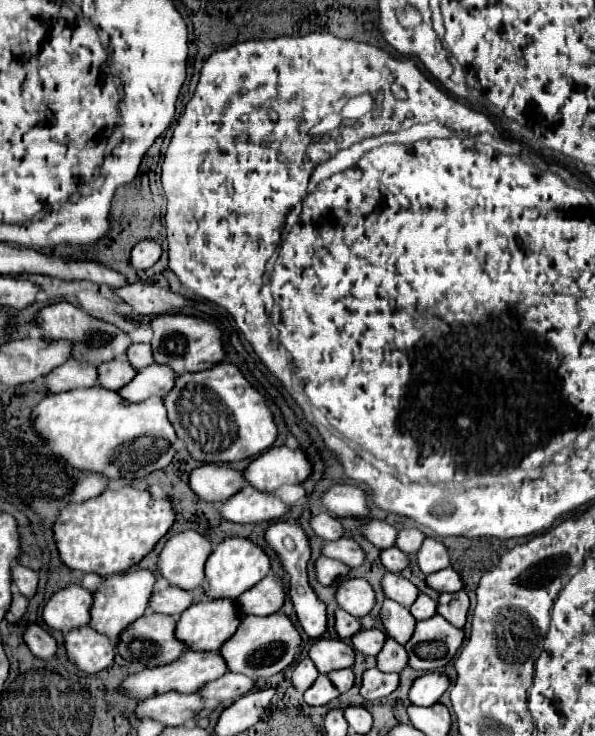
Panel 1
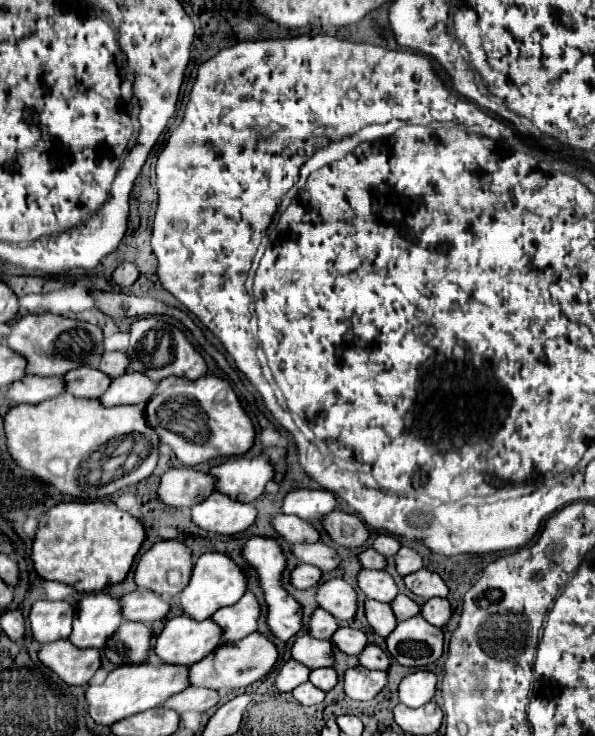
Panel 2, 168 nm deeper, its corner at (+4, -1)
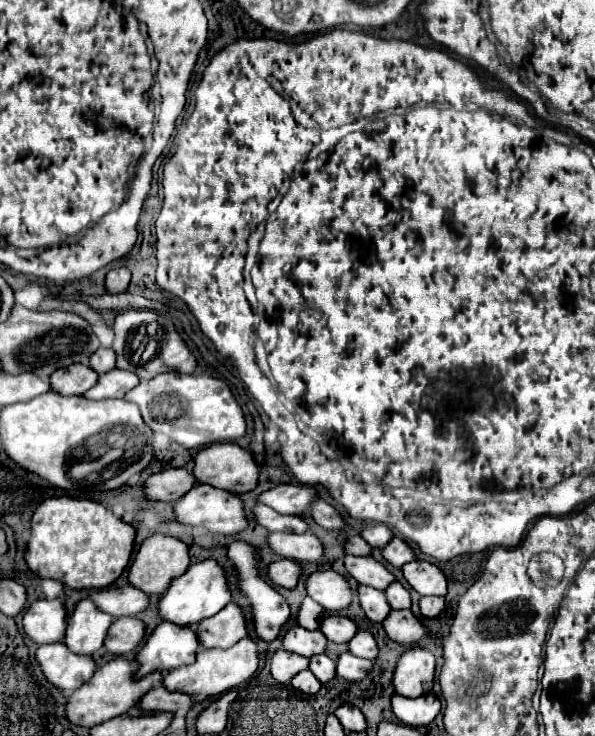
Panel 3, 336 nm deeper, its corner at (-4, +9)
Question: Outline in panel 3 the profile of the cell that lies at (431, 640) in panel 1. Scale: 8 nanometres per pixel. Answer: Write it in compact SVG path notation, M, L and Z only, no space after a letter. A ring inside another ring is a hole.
M410 609L390 611L388 617L382 621L382 627L390 639L406 645L414 645L418 639L428 635L428 629L420 623L420 619L412 615Z

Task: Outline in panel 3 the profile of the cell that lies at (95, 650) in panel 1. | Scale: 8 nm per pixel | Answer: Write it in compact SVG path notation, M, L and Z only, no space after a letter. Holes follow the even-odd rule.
M64 643L40 645L36 651L36 661L40 663L46 681L54 685L64 697L84 685L96 667L92 657L80 657Z

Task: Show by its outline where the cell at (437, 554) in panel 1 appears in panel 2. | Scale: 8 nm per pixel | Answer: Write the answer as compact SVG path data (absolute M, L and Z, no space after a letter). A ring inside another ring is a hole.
M404 545L398 551L398 555L396 555L396 569L398 569L400 575L410 575L410 573L414 573L414 571L418 571L422 567L424 567L424 561L422 561L422 557L420 557L420 553L416 549Z

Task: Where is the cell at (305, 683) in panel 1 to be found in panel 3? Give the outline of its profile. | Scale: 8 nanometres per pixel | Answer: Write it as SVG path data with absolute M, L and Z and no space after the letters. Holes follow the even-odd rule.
M278 649L278 651L272 653L272 659L270 659L270 675L278 683L288 683L302 669L308 669L308 659L296 655L296 653L282 651L282 649Z

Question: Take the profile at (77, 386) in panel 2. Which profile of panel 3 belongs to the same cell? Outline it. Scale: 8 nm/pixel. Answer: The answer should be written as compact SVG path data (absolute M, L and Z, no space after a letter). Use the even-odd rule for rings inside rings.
M70 365L68 369L56 369L50 375L50 389L60 395L84 395L98 381L98 373L88 365Z

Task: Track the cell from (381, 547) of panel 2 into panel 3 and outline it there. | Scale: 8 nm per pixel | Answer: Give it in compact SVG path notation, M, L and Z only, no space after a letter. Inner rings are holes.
M384 525L366 527L360 535L366 539L366 543L368 543L370 547L378 547L378 549L382 549L382 547L392 539L392 531L390 531L388 527L384 527Z

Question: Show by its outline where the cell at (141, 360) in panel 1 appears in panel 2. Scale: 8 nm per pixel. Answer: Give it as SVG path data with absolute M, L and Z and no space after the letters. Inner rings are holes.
M110 351L102 355L100 371L110 375L112 379L118 375L124 375L126 369L128 369L128 355L124 355L124 351Z

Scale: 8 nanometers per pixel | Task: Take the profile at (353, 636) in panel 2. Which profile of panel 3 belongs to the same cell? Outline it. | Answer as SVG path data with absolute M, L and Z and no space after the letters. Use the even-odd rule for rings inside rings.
M324 613L322 621L318 625L318 631L322 631L324 637L332 643L348 643L354 637L354 633L358 631L358 627L348 617Z

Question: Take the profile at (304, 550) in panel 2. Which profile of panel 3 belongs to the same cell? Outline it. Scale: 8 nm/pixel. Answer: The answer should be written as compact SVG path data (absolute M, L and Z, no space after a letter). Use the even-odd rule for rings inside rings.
M270 533L268 545L272 553L284 559L296 559L296 561L322 561L322 541L312 533Z

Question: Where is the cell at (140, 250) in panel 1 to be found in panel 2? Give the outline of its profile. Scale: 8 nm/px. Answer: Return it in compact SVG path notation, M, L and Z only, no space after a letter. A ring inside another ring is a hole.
M122 263L112 273L112 281L122 285L122 287L128 287L138 279L138 275L140 275L140 271L138 271L138 267L134 263Z

